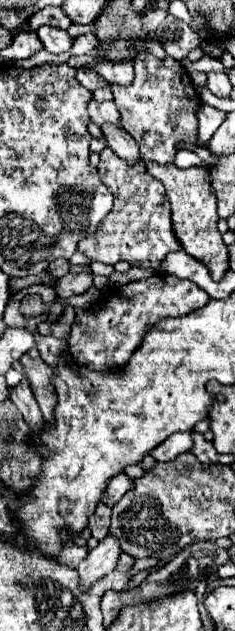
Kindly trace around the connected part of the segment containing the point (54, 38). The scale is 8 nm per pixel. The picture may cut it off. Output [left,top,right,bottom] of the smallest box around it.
[37,26,73,54]

